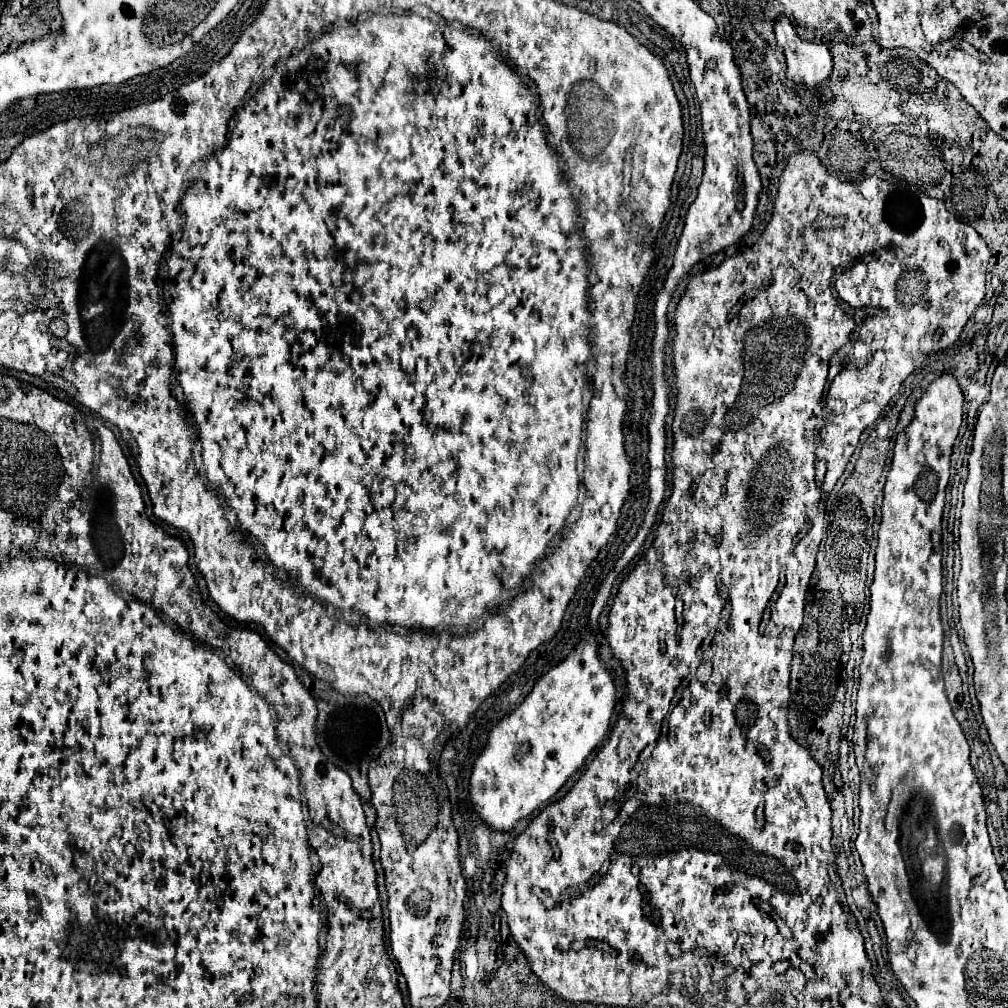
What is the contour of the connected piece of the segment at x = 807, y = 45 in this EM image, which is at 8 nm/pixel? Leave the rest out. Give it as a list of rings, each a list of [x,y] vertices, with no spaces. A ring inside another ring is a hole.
[[[784,14],[774,20],[774,34],[786,56],[786,72],[794,82],[816,88],[830,76],[832,56],[822,42],[802,40]]]

